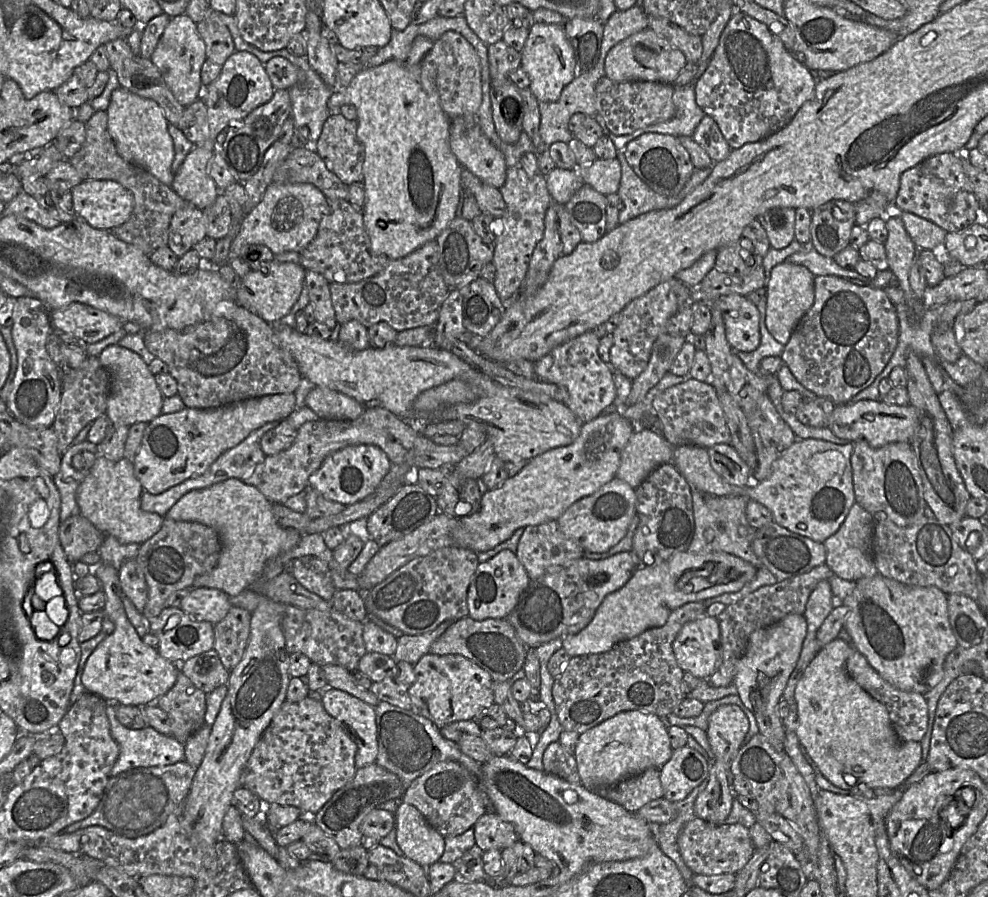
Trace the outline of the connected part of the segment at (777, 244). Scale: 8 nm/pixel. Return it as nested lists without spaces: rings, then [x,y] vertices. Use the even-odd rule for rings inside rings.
[[[774,207],[757,217],[772,248],[783,249],[795,239],[795,214],[794,208]]]

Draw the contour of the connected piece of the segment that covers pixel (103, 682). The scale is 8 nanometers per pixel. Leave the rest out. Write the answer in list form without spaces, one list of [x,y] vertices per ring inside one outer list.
[[[100,561],[92,568],[99,579],[106,596],[103,609],[115,625],[114,631],[107,636],[91,653],[83,673],[82,683],[87,692],[102,697],[106,702],[124,706],[144,706],[155,704],[158,698],[168,692],[177,680],[180,664],[173,663],[160,655],[157,649],[146,645],[127,618],[119,579],[119,570]]]

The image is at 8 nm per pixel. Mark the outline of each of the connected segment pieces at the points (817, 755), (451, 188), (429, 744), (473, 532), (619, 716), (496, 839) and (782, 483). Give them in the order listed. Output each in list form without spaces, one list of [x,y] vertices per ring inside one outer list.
[[[836,638],[820,648],[795,689],[796,736],[821,774],[834,786],[851,790],[859,785],[871,788],[900,788],[923,762],[920,742],[901,741],[892,727],[887,708],[861,688],[847,673],[845,663],[852,644]]]
[[[389,61],[377,67],[364,67],[352,79],[350,84],[342,89],[334,90],[328,100],[330,115],[339,114],[342,105],[351,104],[357,111],[357,136],[365,147],[365,159],[363,163],[363,185],[365,189],[365,203],[362,208],[363,221],[370,239],[372,250],[387,256],[390,260],[399,259],[412,253],[426,242],[436,239],[441,232],[456,217],[456,209],[461,194],[461,170],[462,167],[450,147],[451,118],[440,105],[437,90],[426,91],[421,83],[420,65],[409,66],[405,62]]]
[[[379,701],[375,707],[375,715],[378,741],[376,763],[400,779],[404,793],[416,778],[440,761],[453,760],[469,772],[480,774],[482,764],[463,754],[456,742],[444,738],[429,719],[384,701]]]
[[[618,411],[601,413],[592,421],[584,423],[573,443],[547,450],[530,459],[515,476],[506,479],[500,487],[484,493],[477,512],[458,518],[453,530],[454,544],[475,553],[486,552],[509,539],[517,529],[557,520],[574,502],[593,494],[616,477],[621,453],[635,430],[635,425]]]
[[[637,710],[622,711],[579,734],[574,751],[580,783],[589,790],[609,788],[649,768],[660,769],[673,752],[664,719]]]
[[[487,811],[473,826],[476,847],[485,852],[491,849],[502,851],[519,840],[511,823],[502,820],[494,811]]]
[[[797,438],[775,462],[770,476],[762,482],[752,481],[752,484],[748,485],[748,491],[740,496],[763,504],[778,525],[793,533],[824,543],[828,537],[838,531],[851,506],[856,502],[851,467],[853,445],[854,442],[835,444],[821,439]]]

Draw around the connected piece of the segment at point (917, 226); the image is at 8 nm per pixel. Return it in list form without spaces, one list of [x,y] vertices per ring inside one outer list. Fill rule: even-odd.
[[[896,212],[919,250],[932,250],[936,245],[944,243],[947,232],[941,227],[915,214]]]

